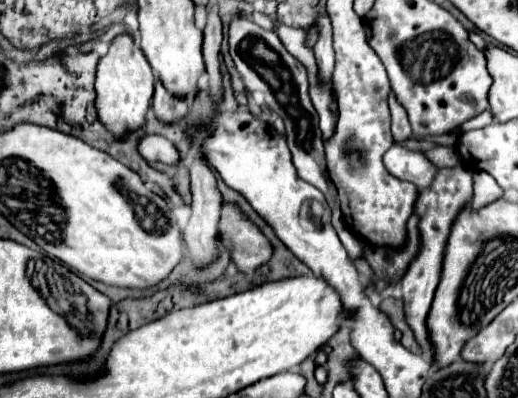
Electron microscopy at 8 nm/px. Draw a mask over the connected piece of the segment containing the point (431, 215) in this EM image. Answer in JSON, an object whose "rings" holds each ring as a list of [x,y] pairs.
{"rings":[[[460,163],[456,167],[442,167],[436,171],[436,177],[430,187],[418,189],[418,199],[414,203],[414,213],[420,217],[418,229],[420,229],[420,249],[412,263],[408,265],[404,277],[402,277],[402,291],[404,291],[404,309],[406,309],[406,321],[412,327],[416,341],[424,349],[426,357],[432,359],[432,347],[428,341],[426,331],[426,315],[430,311],[430,303],[440,279],[440,267],[442,267],[442,251],[444,243],[450,235],[450,227],[462,207],[468,205],[472,199],[472,175],[470,167],[466,163]]]}

